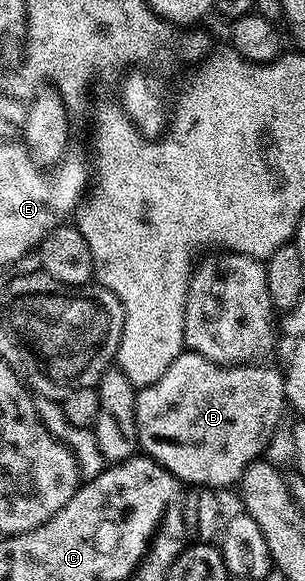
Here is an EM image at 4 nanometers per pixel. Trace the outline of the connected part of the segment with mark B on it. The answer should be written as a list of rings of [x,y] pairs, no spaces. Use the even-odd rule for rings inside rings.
[[[183,352],[171,364],[166,372],[155,383],[141,387],[136,393],[136,428],[138,429],[138,444],[141,453],[147,458],[156,460],[170,474],[173,474],[179,482],[190,486],[208,486],[211,488],[223,488],[222,486],[233,487],[242,479],[242,474],[263,457],[266,445],[274,438],[278,430],[278,421],[282,418],[282,409],[287,409],[286,400],[286,379],[283,371],[270,364],[247,364],[245,366],[221,366],[212,360],[208,360],[199,354]]]

